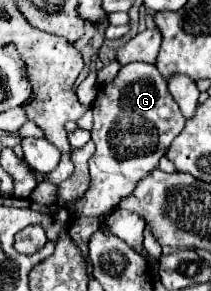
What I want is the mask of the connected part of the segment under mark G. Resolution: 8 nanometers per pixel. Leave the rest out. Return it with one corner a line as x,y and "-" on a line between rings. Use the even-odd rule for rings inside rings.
130,63
130,65
122,67
118,71
116,79
106,83
100,89
96,101
92,103
92,111
94,111
92,141
96,143
96,153
90,157
92,181
90,181
86,195
72,205
74,221
78,221
78,219
96,221
100,215
104,215
106,211
112,211
122,199
126,199
134,191
136,183
140,183
142,177
150,175
150,171
154,171
158,167
160,157
164,157
166,149
170,147
174,137
180,135
180,131
186,123
176,101
172,99
168,87
166,87
166,81
158,73
158,69
148,63

